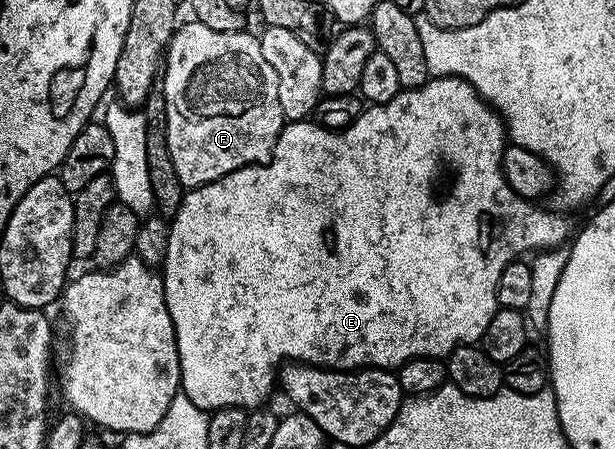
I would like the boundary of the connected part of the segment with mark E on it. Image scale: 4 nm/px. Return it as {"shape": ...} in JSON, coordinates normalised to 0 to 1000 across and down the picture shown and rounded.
{"shape":[[[702,171],[686,194],[652,198],[647,212],[641,212],[641,220],[634,220],[628,229],[620,234],[600,232],[582,256],[582,265],[576,265],[576,274],[569,274],[561,287],[551,292],[528,287],[525,278],[507,265],[467,272],[462,290],[452,301],[446,336],[434,359],[402,367],[387,381],[374,381],[374,390],[361,390],[353,403],[307,419],[299,432],[286,481],[278,486],[276,541],[270,550],[270,577],[263,592],[267,664],[270,666],[270,684],[276,693],[276,710],[283,719],[283,746],[286,748],[289,800],[293,802],[293,862],[298,880],[304,884],[309,898],[315,898],[320,911],[330,915],[359,911],[361,906],[387,906],[408,915],[434,895],[429,891],[441,880],[442,857],[446,866],[450,855],[452,824],[459,808],[493,808],[496,813],[512,813],[515,822],[558,822],[561,826],[577,826],[580,822],[642,826],[675,795],[714,795],[722,800],[727,797],[730,786],[737,786],[746,768],[776,766],[792,728],[797,726],[797,715],[803,710],[810,686],[807,641],[810,639],[810,612],[816,612],[816,595],[823,595],[847,568],[883,557],[889,546],[898,550],[915,548],[919,543],[915,537],[920,535],[919,539],[922,539],[932,517],[930,501],[915,483],[915,479],[919,481],[915,472],[911,472],[912,477],[891,477],[888,468],[876,465],[880,461],[876,454],[849,443],[829,416],[829,408],[823,408],[816,381],[816,345],[820,343],[821,321],[823,290],[818,269],[813,265],[813,254],[805,249],[793,227],[780,218],[777,203],[771,203],[771,194],[764,194],[761,180],[754,180],[748,171]]]}

